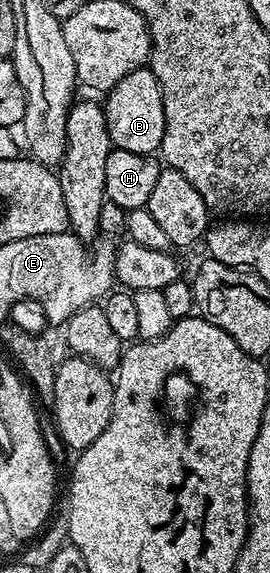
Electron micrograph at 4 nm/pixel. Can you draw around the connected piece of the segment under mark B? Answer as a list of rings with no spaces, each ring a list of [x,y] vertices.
[[[148,66],[135,69],[119,81],[104,96],[105,120],[109,130],[110,144],[116,149],[127,149],[127,153],[152,155],[160,152],[163,141],[165,118],[163,117],[163,97],[159,81]]]

